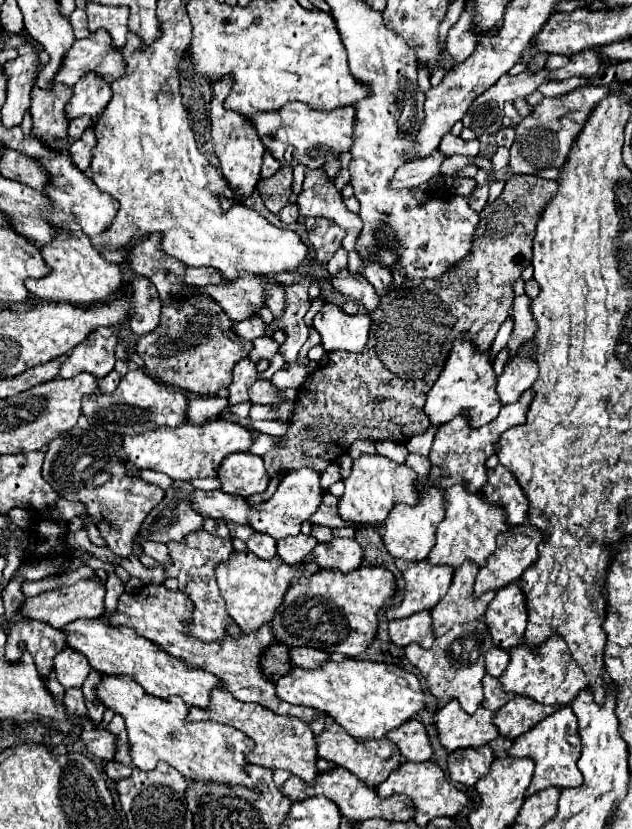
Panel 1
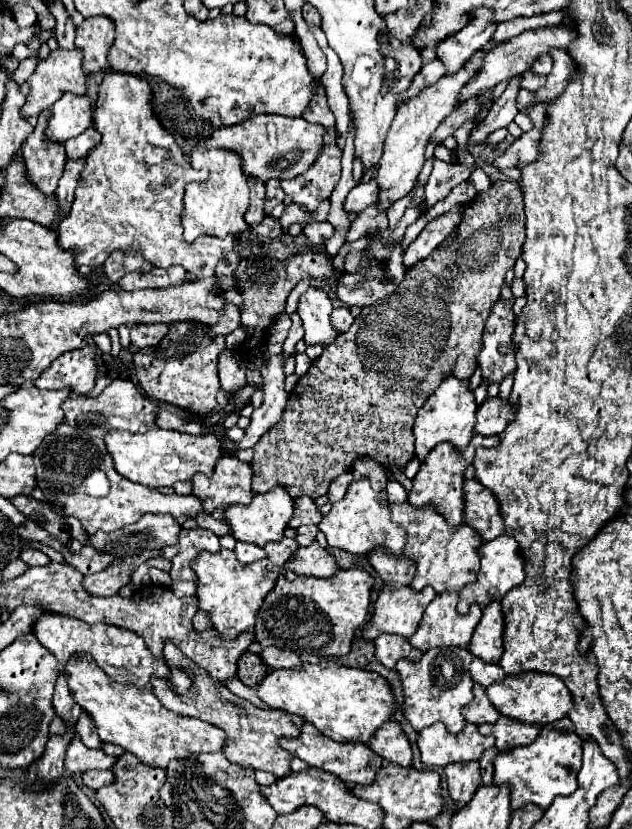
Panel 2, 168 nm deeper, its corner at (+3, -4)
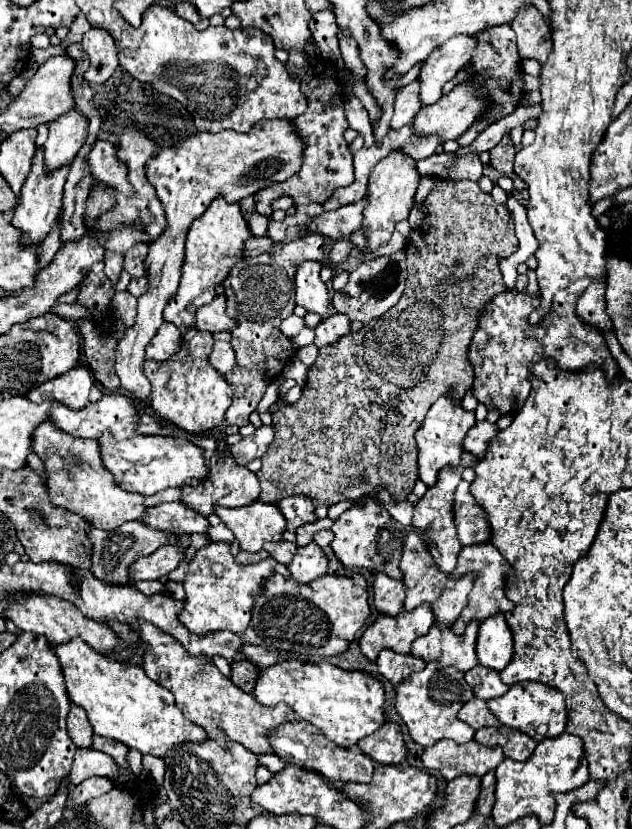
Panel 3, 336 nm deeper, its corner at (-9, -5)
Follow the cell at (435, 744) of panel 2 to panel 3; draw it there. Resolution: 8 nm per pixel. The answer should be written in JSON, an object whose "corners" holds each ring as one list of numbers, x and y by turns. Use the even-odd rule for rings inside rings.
{"corners":[[438,741,430,749,424,749,420,761,424,767,438,769,446,781,452,781,460,775,482,777,488,771,494,771,504,759,502,749,482,749,476,741,466,745,456,745,454,741]]}

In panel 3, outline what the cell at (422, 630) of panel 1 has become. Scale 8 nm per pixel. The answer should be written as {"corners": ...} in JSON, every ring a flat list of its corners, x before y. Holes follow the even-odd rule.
{"corners":[[384,649,378,655,378,673,388,679,392,685,400,685,402,681,406,681,412,673,422,671,426,667,426,663,418,657,412,655,400,655,400,653,390,653,390,649]]}

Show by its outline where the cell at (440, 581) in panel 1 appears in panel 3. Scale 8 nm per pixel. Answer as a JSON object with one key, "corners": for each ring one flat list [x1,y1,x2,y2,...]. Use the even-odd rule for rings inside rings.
{"corners":[[422,605,422,609,414,609,414,613,378,617,362,633,360,653,370,661,376,661,382,649,390,649,394,653,410,653,412,641,426,635,432,623,434,617,430,617,430,609,426,609,426,605]]}

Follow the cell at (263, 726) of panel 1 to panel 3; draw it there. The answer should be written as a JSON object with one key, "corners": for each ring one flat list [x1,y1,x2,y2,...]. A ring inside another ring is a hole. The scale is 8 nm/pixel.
{"corners":[[136,621,138,627,140,627,140,643,144,647,144,659,142,659,142,669,146,671,146,675,150,675,158,685,166,687,174,697,176,697,176,705,178,709,184,713,186,719,190,719,192,723,200,725,202,729,206,729,208,737,210,739,216,739,220,741,220,745,224,745,224,741,220,739,220,731,230,739,230,741,236,741,240,745,244,745,248,751,252,753,272,753,270,749,270,743,268,743,268,731,274,729,276,725,282,725,282,723,288,723,292,719,296,719,296,713,288,707,288,705,282,705,278,703,276,707,264,707,260,705,258,701,248,701,252,695,244,693,242,689,238,689,228,677,224,677,216,665,212,661,206,661,206,657,198,655,190,655,180,641,174,641,174,637,170,637,168,633,162,633,156,625,148,623,148,621]]}

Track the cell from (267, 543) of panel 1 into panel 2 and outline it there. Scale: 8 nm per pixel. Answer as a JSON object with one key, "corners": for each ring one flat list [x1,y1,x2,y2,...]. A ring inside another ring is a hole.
{"corners":[[238,542,236,548,234,548,234,552,236,552,236,556,238,556,238,560,242,564,252,564,256,560,266,558,264,548,260,548,258,544,250,544,250,542]]}

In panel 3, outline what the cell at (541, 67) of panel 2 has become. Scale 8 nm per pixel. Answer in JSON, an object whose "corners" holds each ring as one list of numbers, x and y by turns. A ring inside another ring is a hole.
{"corners":[[534,5,518,9,512,29,518,35,518,53,522,59,536,59,538,63,546,61,550,55,550,29]]}

